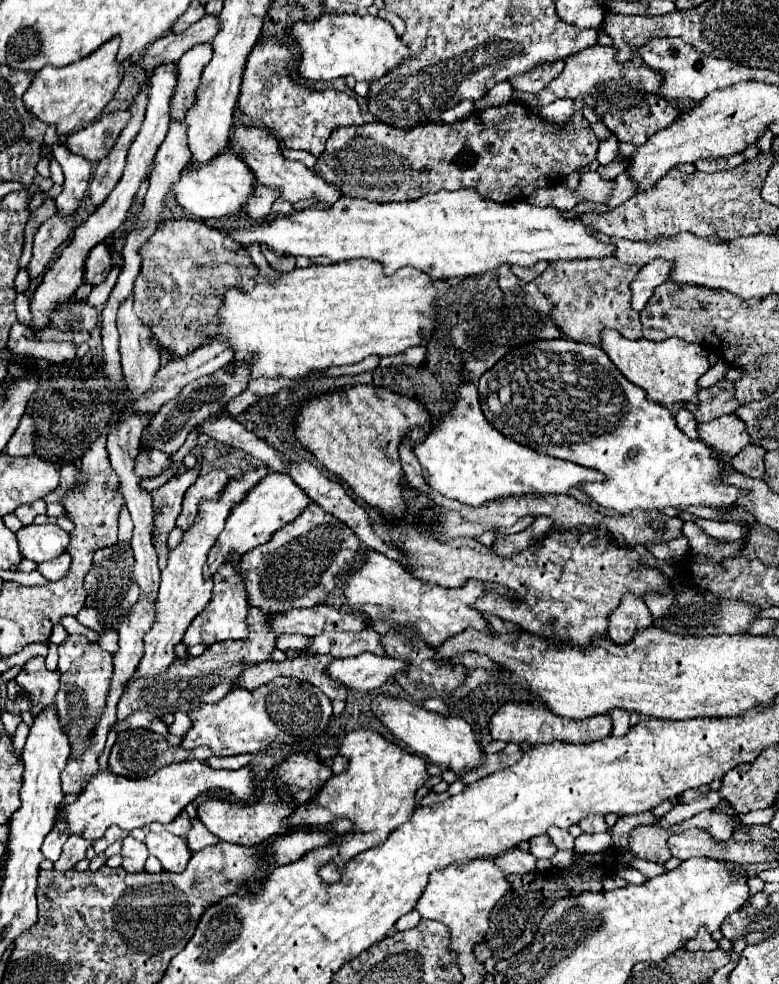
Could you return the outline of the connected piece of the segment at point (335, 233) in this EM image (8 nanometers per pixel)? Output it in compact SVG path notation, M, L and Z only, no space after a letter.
M461 189L461 191L437 191L415 201L403 203L371 203L367 199L353 199L353 197L339 197L339 201L329 209L305 209L293 211L285 217L275 217L269 225L253 223L239 233L229 233L237 243L247 247L249 243L265 243L277 255L303 255L303 257L329 257L333 263L367 257L373 261L383 263L385 275L393 275L399 267L415 267L421 269L435 279L449 279L449 277L469 277L499 269L501 265L519 265L519 267L533 267L539 261L573 261L573 259L605 259L613 257L613 243L601 241L595 235L595 229L589 227L585 221L575 217L567 217L555 205L539 207L523 201L509 201L509 203L493 203L491 199L481 197L479 191Z

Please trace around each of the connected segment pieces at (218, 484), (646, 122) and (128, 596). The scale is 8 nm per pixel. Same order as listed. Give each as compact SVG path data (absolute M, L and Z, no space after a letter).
M215 469L215 471L209 471L207 475L199 475L197 481L185 493L183 509L181 509L181 515L177 517L177 527L181 527L183 531L191 527L197 515L199 501L217 499L227 481L229 481L229 475L225 469Z
M647 95L647 107L631 107L619 113L605 113L603 123L611 133L617 135L619 141L641 145L659 129L671 125L679 117L679 109L665 101L663 97Z
M119 541L115 547L101 547L93 553L93 565L85 575L85 591L85 607L97 609L97 619L105 629L117 629L117 623L125 619L141 595L141 589L133 583L133 551L129 543Z

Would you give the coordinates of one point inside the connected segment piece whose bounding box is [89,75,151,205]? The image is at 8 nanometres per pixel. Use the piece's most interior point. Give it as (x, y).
(108, 172)

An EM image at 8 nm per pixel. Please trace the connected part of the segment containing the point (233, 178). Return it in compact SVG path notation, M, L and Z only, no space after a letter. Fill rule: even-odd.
M225 149L207 165L193 167L187 171L183 169L181 179L173 185L173 193L177 201L195 217L217 219L241 211L249 201L249 195L253 195L253 183L255 183L255 175L249 169L249 165L235 151Z

